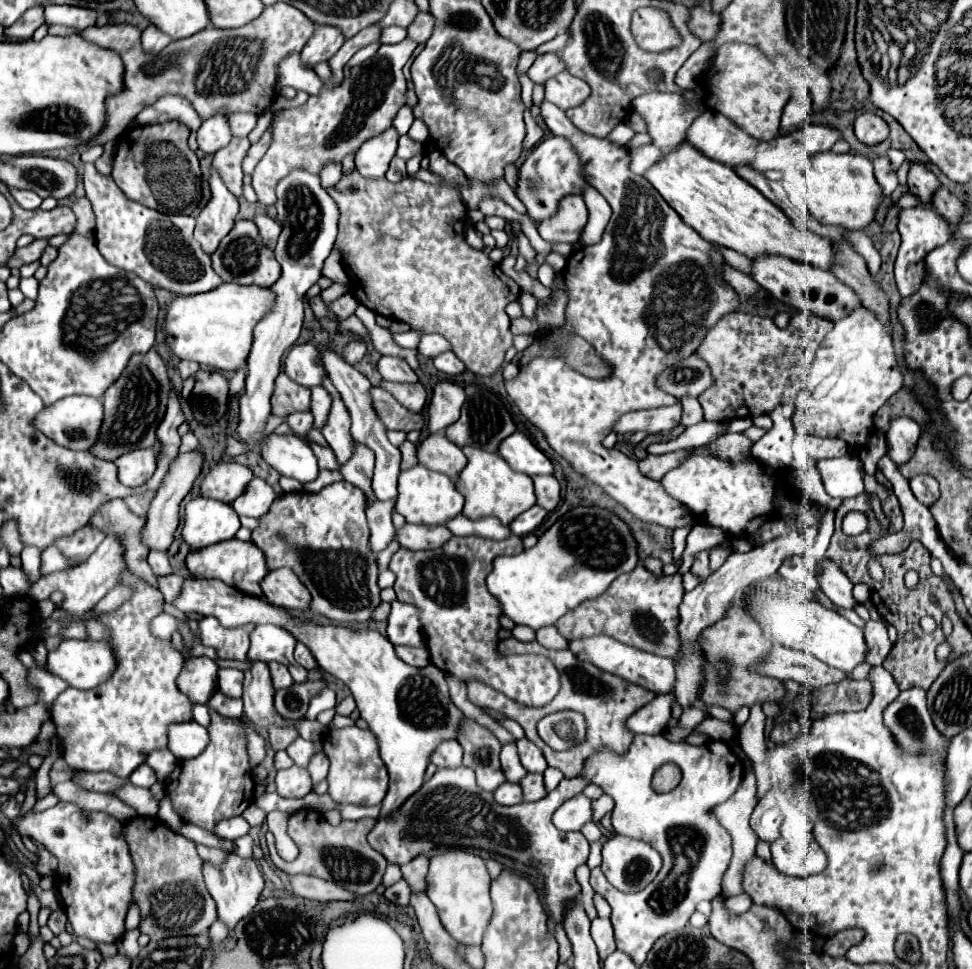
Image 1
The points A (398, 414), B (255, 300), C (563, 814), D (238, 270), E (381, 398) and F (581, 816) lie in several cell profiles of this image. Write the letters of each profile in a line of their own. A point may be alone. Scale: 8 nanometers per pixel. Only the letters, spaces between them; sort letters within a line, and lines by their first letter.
A E
B
C F
D

